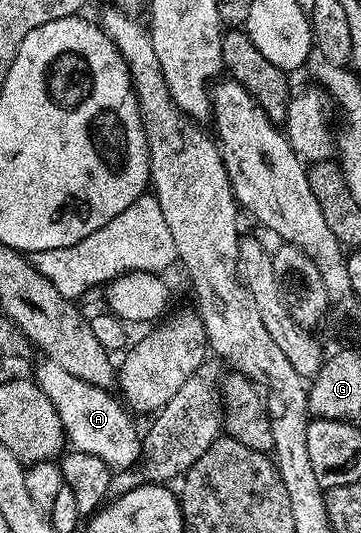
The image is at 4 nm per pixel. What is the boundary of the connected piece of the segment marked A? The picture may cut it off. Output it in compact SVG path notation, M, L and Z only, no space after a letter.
M43 360L41 364L36 369L36 384L48 399L52 399L69 444L88 455L96 455L96 459L104 459L104 463L114 471L137 466L143 454L143 438L125 404L111 390L84 383L84 379L76 379L76 375L64 371L64 367L56 363Z

